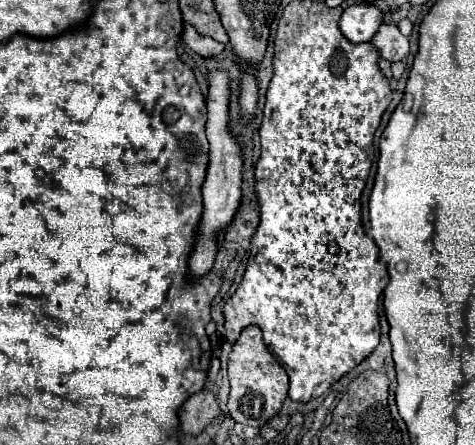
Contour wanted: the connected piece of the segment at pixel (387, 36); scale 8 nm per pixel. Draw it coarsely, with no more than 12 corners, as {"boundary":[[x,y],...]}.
{"boundary":[[382,25],[372,39],[380,57],[402,61],[410,51],[408,37],[396,25]]}

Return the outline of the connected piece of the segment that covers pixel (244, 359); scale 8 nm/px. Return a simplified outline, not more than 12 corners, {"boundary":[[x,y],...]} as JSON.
{"boundary":[[248,325],[228,355],[228,411],[262,427],[288,393],[286,369]]}

